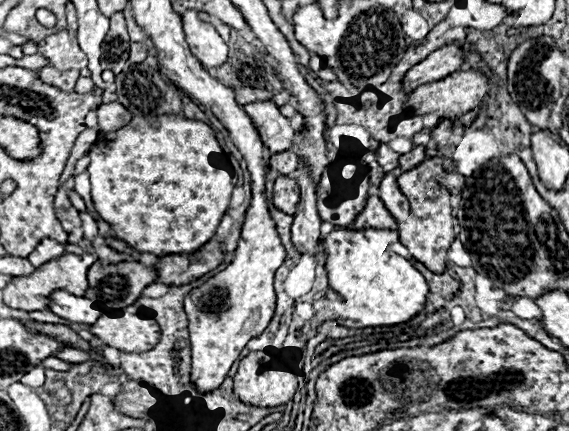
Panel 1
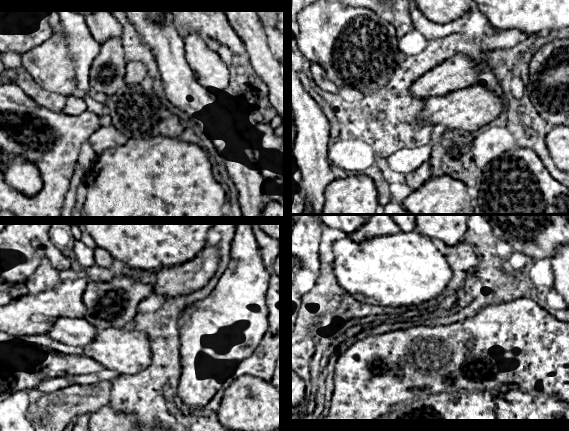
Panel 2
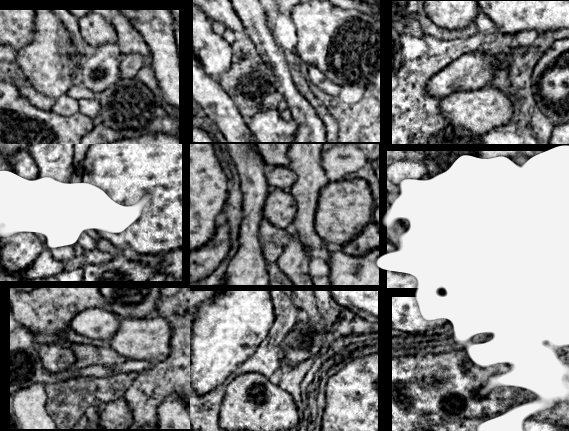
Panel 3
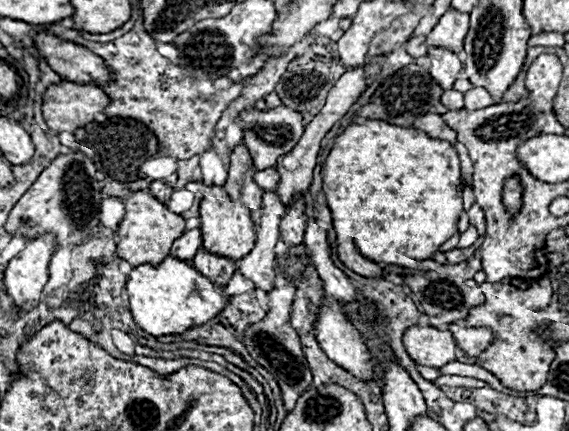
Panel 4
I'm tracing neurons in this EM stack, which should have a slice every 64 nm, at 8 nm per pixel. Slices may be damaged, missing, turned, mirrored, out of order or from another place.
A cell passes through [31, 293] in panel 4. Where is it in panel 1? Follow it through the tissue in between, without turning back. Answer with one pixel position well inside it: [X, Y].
[565, 321]

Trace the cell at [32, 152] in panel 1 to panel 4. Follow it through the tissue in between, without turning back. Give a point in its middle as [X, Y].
[513, 192]

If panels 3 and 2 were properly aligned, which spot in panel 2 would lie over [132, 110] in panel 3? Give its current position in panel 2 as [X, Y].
[141, 112]

